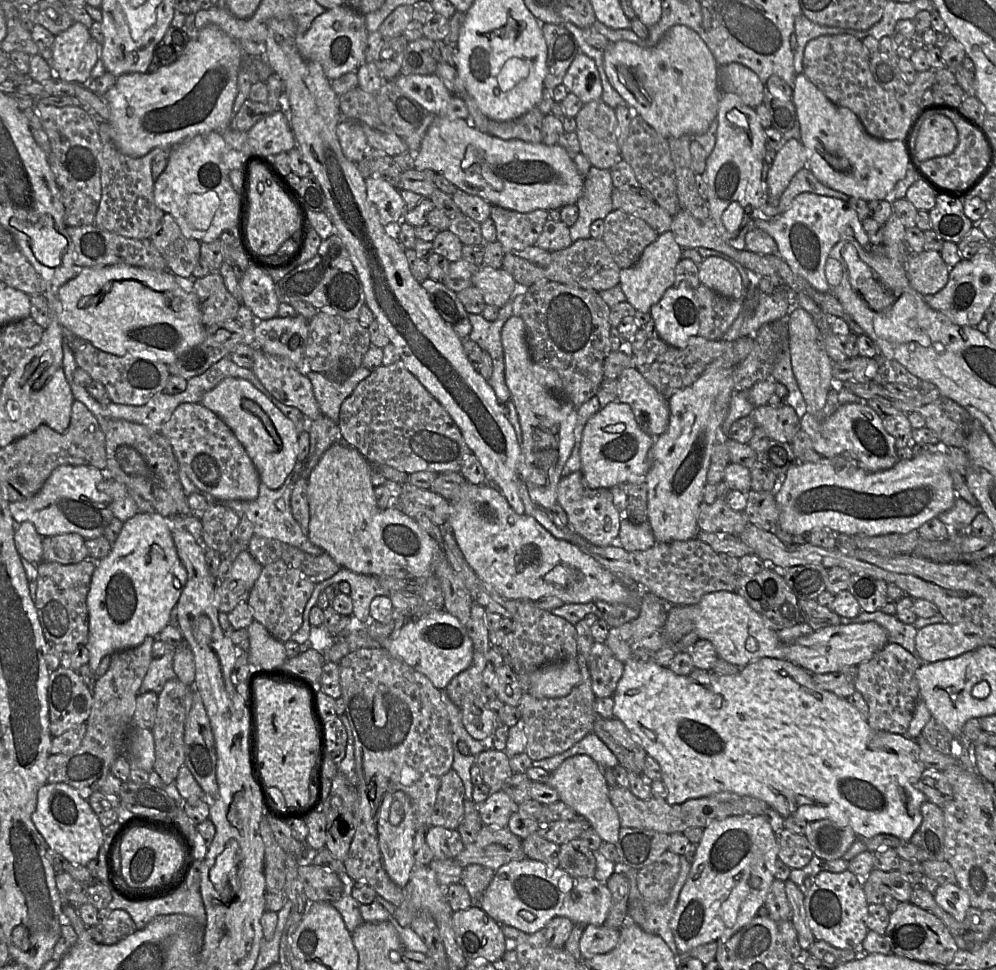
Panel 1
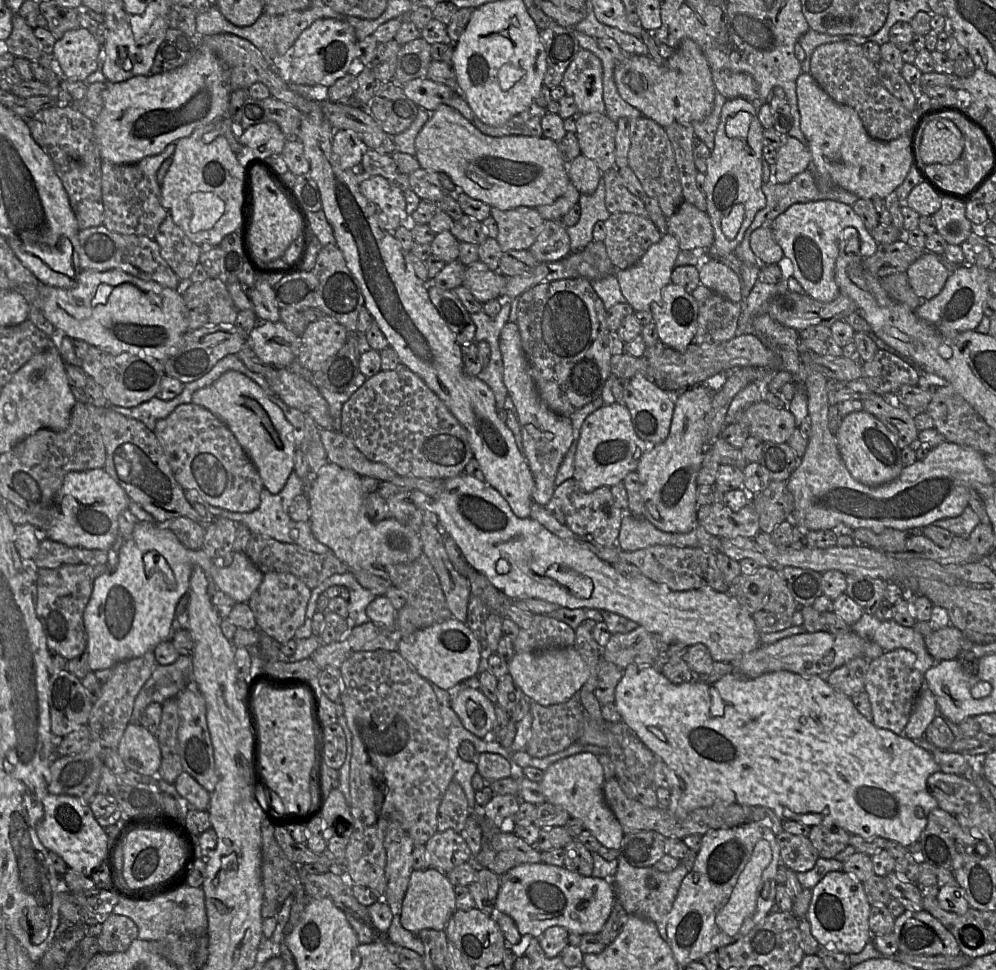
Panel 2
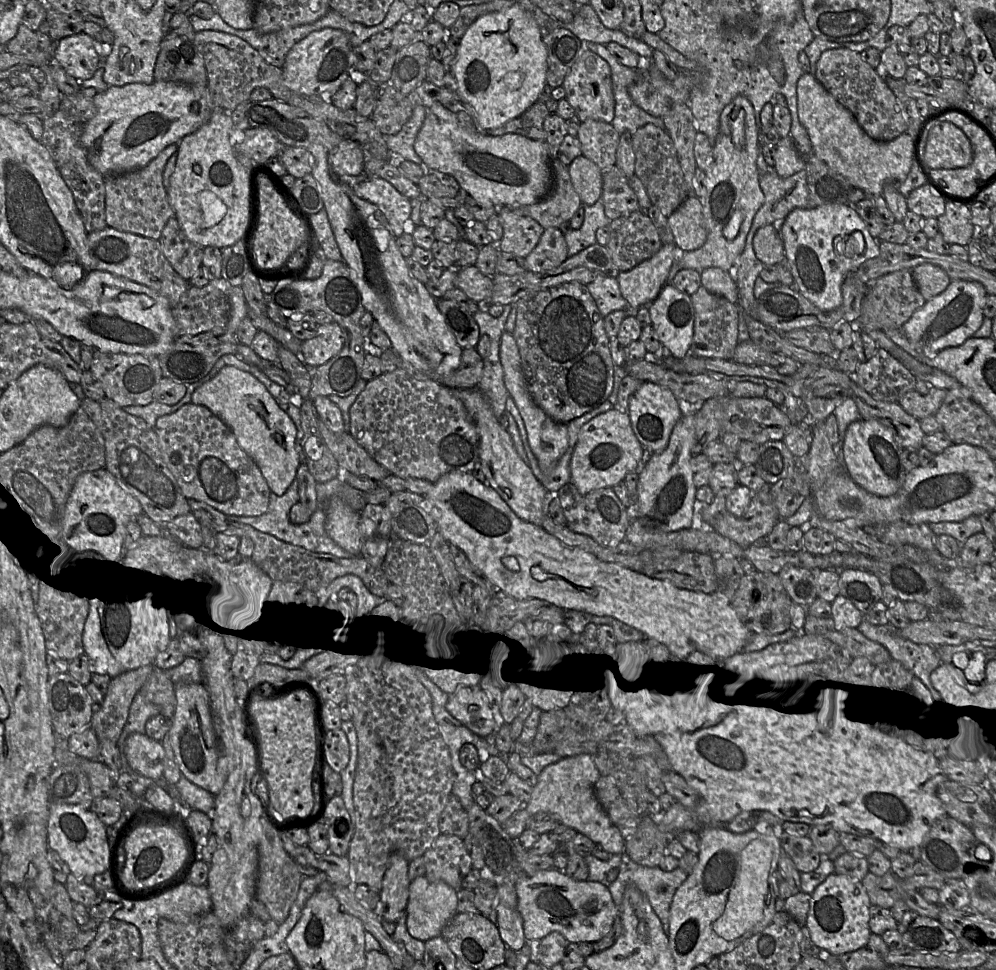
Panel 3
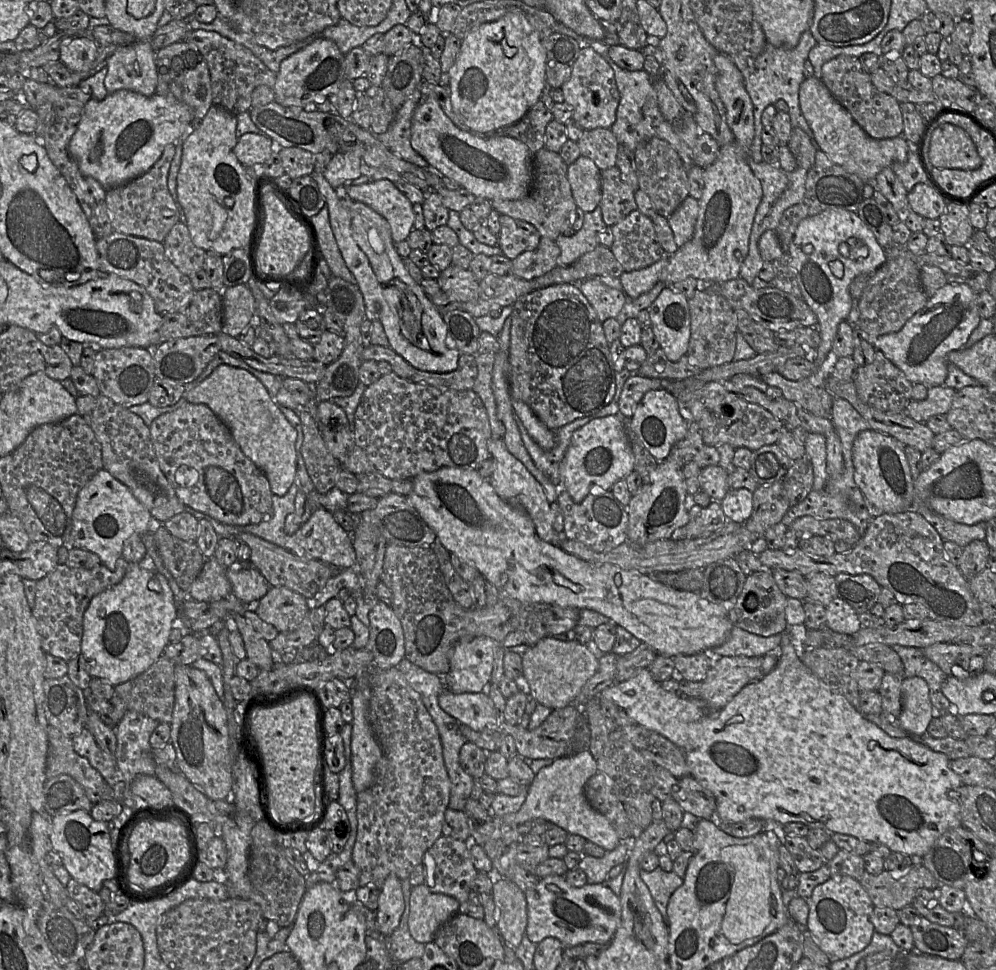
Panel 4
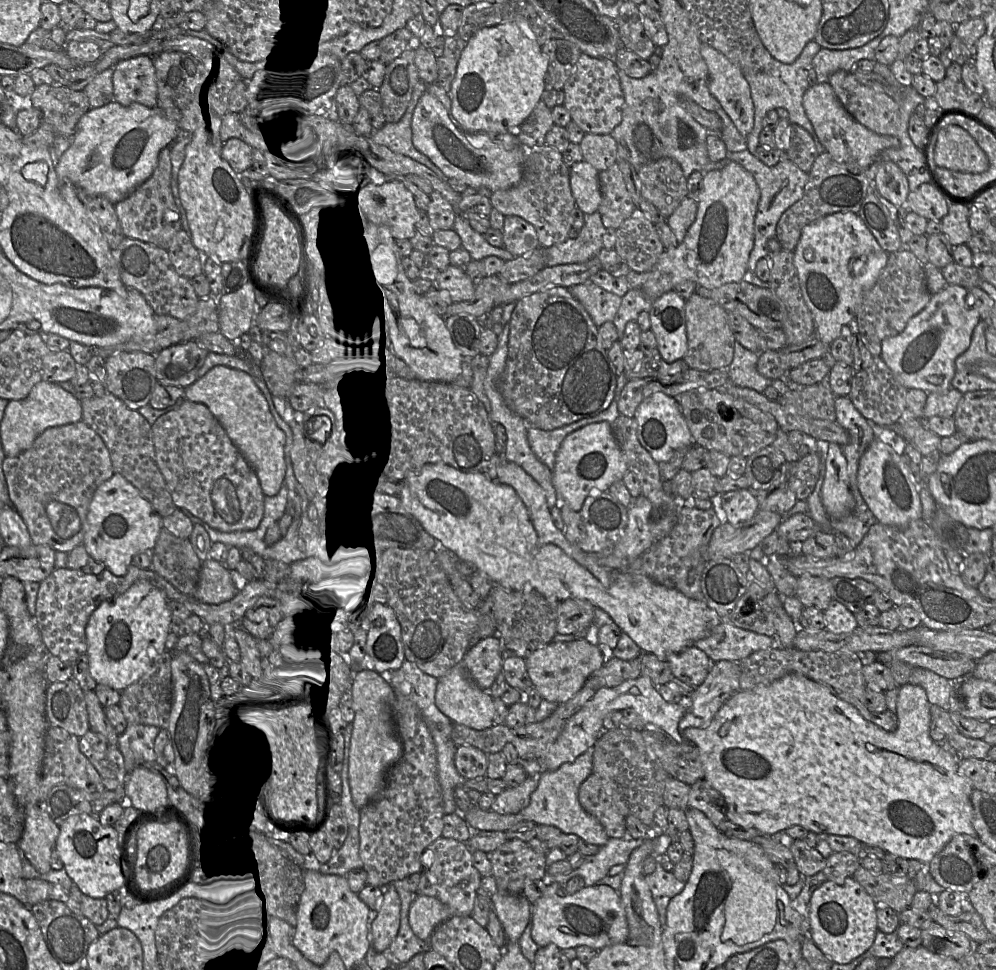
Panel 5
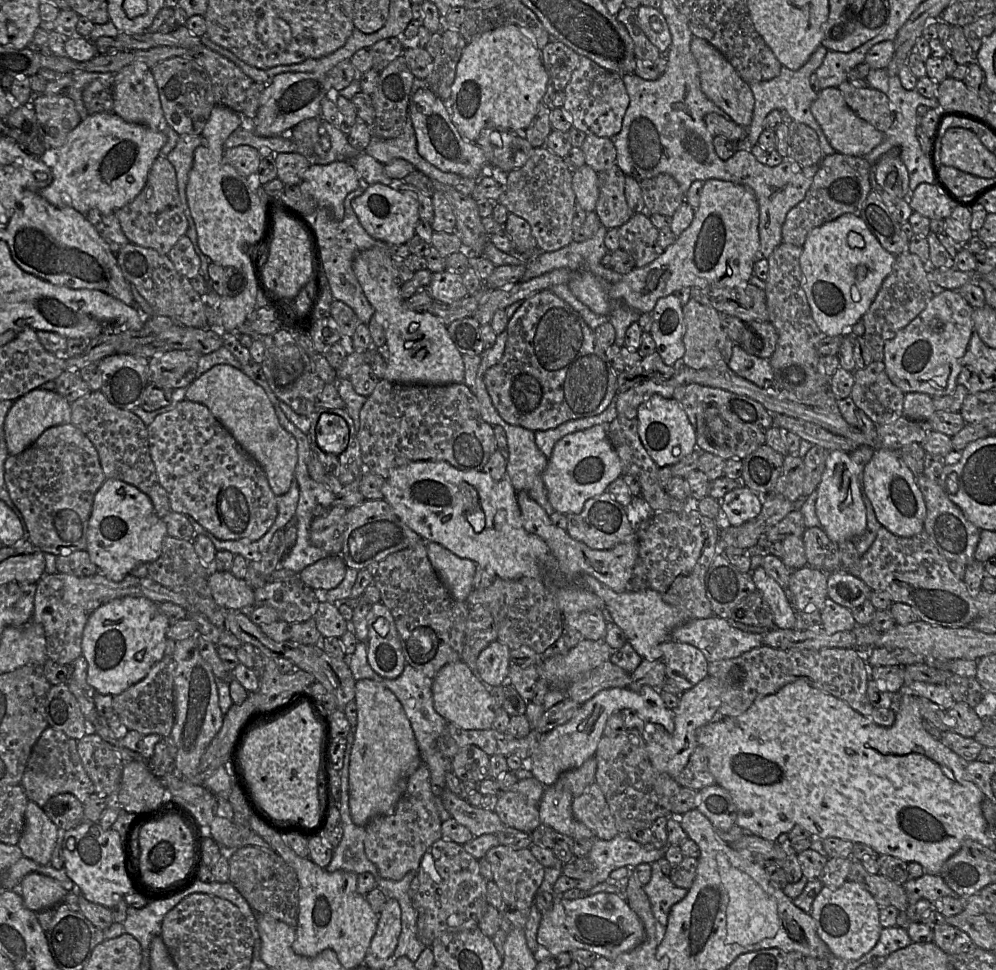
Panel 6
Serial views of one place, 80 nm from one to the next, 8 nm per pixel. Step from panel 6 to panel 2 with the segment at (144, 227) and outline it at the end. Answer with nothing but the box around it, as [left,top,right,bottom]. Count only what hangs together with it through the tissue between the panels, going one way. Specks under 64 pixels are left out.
[102,143,176,239]

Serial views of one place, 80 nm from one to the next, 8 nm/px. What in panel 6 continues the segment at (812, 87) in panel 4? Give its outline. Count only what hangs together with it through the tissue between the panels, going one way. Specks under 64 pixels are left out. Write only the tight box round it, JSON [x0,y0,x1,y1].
[811,87,885,157]

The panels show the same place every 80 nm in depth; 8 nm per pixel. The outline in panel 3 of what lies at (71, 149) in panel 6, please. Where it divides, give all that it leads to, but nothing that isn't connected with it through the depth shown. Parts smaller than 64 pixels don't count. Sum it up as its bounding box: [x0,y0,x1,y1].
[80,81,215,176]

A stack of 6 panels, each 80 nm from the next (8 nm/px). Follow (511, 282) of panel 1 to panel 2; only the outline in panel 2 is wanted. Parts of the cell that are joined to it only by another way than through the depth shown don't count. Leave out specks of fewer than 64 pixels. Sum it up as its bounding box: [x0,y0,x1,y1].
[463,261,506,304]

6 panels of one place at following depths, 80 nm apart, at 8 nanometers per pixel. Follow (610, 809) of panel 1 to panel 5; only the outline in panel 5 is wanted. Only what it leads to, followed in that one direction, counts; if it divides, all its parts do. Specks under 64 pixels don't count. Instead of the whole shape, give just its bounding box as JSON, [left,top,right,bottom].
[463,748,609,846]

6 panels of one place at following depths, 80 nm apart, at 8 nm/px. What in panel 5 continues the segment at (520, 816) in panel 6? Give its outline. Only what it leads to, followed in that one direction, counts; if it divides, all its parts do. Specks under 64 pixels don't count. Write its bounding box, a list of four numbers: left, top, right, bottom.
[491,773,540,815]

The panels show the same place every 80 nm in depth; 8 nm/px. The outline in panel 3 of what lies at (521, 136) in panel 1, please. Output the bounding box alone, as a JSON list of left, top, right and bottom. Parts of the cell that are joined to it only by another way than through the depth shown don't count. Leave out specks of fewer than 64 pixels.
[483,102,550,140]

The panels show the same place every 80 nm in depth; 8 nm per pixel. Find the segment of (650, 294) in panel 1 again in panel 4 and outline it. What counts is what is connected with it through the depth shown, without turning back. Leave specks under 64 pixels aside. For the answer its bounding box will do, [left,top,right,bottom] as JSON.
[619,254,669,299]

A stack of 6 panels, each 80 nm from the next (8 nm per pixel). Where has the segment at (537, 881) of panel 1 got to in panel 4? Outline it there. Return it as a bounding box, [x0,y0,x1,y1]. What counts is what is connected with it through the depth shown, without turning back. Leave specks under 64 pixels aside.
[524,875,621,947]

